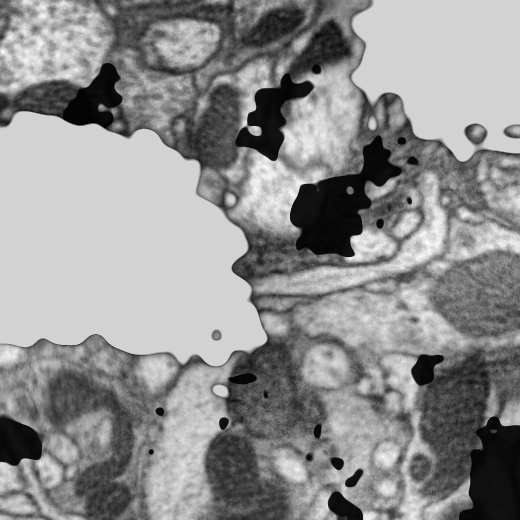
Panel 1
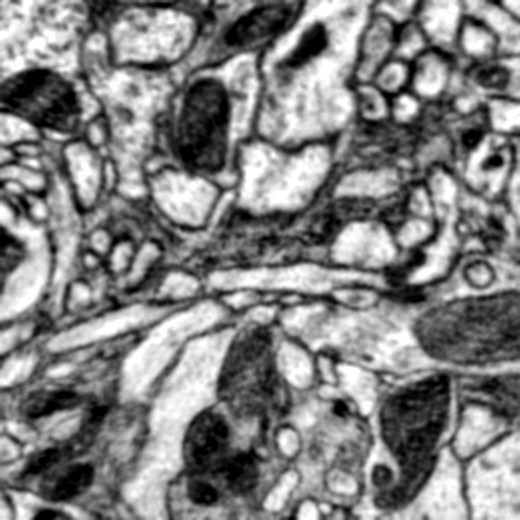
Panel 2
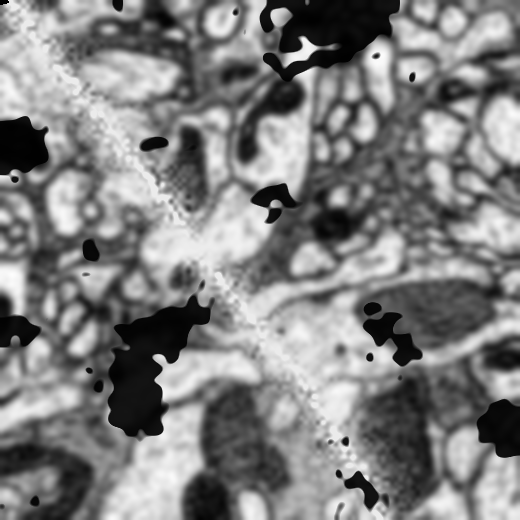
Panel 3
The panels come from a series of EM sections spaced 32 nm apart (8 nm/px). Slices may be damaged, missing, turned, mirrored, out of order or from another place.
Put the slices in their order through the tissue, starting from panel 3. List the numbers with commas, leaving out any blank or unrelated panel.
3, 1, 2

